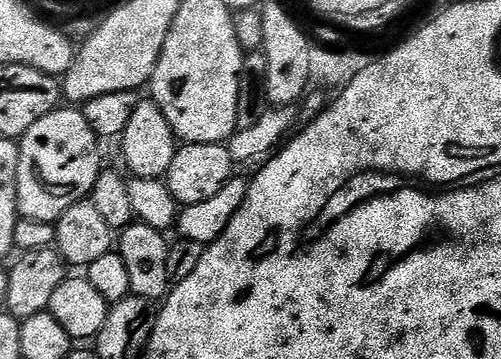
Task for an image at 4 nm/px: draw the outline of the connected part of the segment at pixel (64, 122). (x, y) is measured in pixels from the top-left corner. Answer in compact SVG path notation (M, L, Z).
M61 109L42 117L42 121L30 128L19 140L20 165L19 189L20 213L23 218L55 223L75 203L85 202L102 170L100 147L90 121L83 110Z

